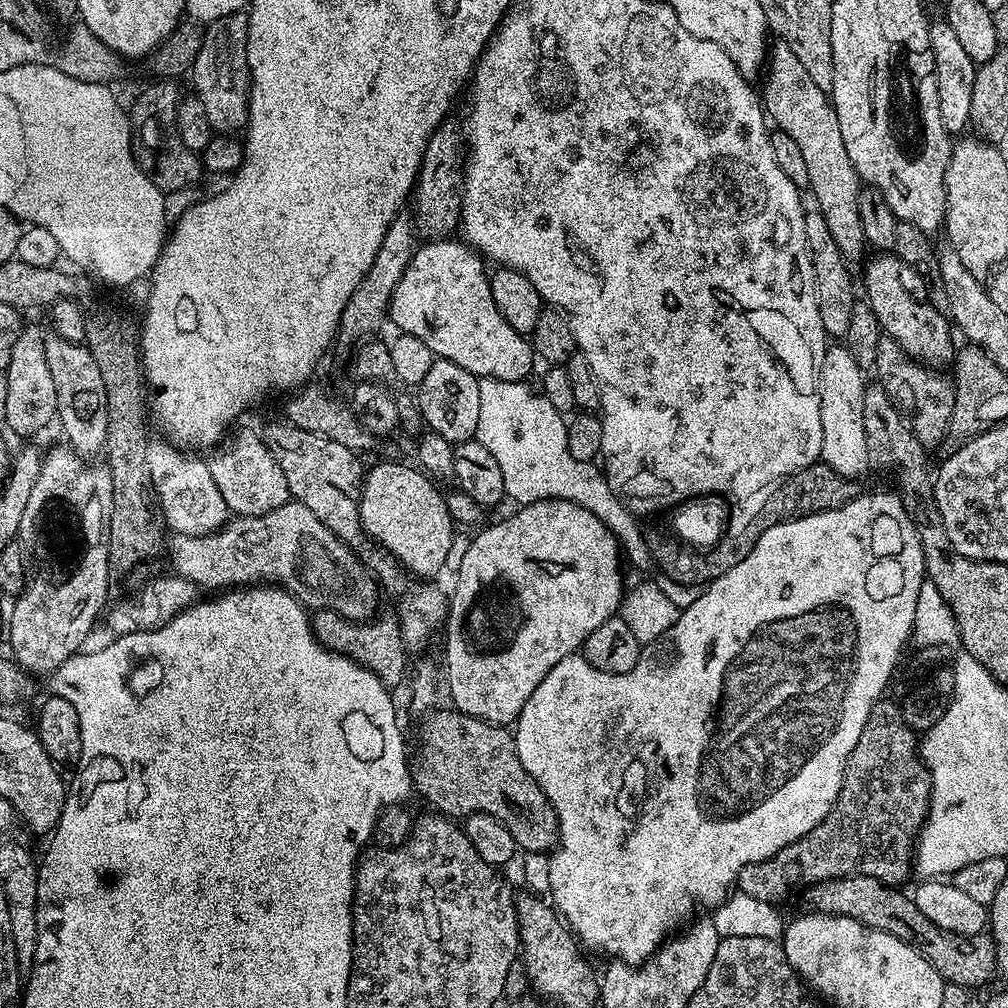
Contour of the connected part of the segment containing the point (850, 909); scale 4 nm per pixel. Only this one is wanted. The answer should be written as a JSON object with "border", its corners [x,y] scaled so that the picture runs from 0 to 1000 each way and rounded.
{"border":[[[836,869],[830,873],[808,877],[797,889],[806,905],[814,905],[817,909],[838,909],[850,913],[852,917],[858,917],[860,921],[887,927],[887,931],[911,942],[911,946],[915,946],[915,950],[919,950],[919,954],[931,962],[938,976],[949,976],[967,982],[971,976],[976,976],[983,968],[989,967],[988,935],[979,924],[965,929],[942,927],[927,919],[927,915],[923,915],[923,911],[911,903],[908,892],[902,886],[900,889],[893,884],[897,883],[877,877],[866,869]]]}

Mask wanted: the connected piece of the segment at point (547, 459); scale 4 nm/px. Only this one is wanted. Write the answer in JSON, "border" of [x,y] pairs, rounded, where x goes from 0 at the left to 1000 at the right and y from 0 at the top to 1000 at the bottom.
{"border":[[[476,377],[476,402],[471,436],[486,446],[497,462],[501,493],[513,501],[535,496],[568,496],[583,504],[607,527],[617,541],[618,551],[639,567],[648,563],[643,532],[635,529],[632,513],[607,488],[603,474],[588,457],[574,456],[563,448],[561,414],[535,388],[527,389],[523,380],[511,377]]]}

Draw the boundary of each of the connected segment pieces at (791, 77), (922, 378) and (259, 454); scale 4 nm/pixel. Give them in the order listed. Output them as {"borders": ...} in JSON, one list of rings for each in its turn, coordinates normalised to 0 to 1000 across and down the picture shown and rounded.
{"borders":[[[[777,42],[765,45],[757,79],[756,106],[759,112],[765,122],[770,122],[769,126],[773,130],[784,133],[792,149],[796,149],[796,158],[800,160],[802,170],[802,187],[813,201],[811,202],[812,208],[819,216],[819,224],[823,224],[823,232],[827,232],[827,240],[831,240],[835,256],[842,263],[852,263],[859,251],[857,225],[851,208],[855,180],[847,169],[847,161],[843,161],[843,152],[839,150],[839,140],[835,137],[835,125],[831,125],[831,113],[822,92],[815,90],[805,79],[796,62],[792,62],[788,55],[788,50],[784,50],[784,46]]],[[[874,335],[871,339],[871,355],[867,366],[868,376],[877,384],[879,391],[889,400],[890,405],[897,410],[905,422],[911,438],[919,446],[926,446],[933,439],[938,439],[940,424],[946,411],[946,395],[948,386],[945,378],[932,373],[932,368],[922,362],[908,357],[889,337]]],[[[248,425],[236,428],[230,438],[219,439],[206,457],[209,473],[231,511],[252,513],[270,509],[289,495],[284,472],[255,428]]]]}

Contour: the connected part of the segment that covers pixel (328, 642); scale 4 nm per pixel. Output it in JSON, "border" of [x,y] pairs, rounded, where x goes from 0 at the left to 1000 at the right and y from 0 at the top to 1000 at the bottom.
{"border":[[[318,603],[309,612],[308,618],[313,636],[321,640],[326,647],[345,651],[352,659],[367,664],[387,685],[393,685],[400,675],[402,678],[403,668],[407,663],[407,655],[405,659],[407,647],[401,638],[401,631],[397,628],[397,620],[392,614],[372,615],[368,617],[345,615],[342,611],[327,606],[326,603]]]}

